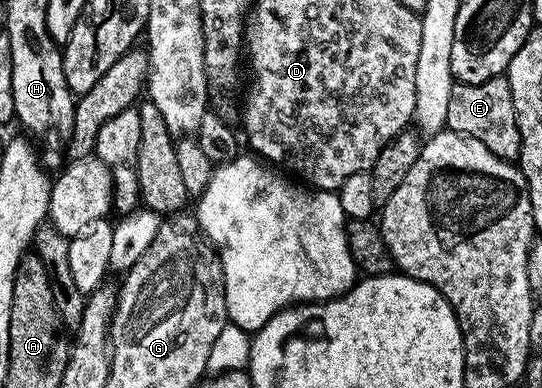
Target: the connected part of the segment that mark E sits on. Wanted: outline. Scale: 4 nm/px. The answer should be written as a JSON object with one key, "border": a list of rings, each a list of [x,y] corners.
{"border":[[[505,77],[480,83],[456,82],[453,97],[449,97],[449,117],[446,130],[481,141],[489,153],[508,161],[519,158],[521,133],[517,125],[517,113],[513,109],[513,93]]]}

